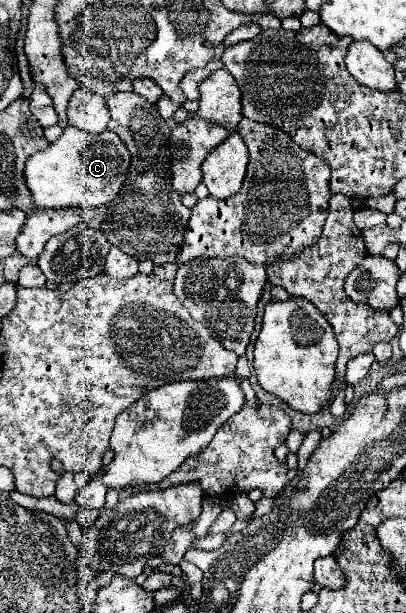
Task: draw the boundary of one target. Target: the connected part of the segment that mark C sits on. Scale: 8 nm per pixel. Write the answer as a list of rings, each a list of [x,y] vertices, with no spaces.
[[[67,127],[63,135],[41,153],[33,153],[25,163],[25,181],[35,207],[101,207],[107,205],[127,179],[131,155],[115,133],[103,131],[99,135],[83,133],[77,127]]]

